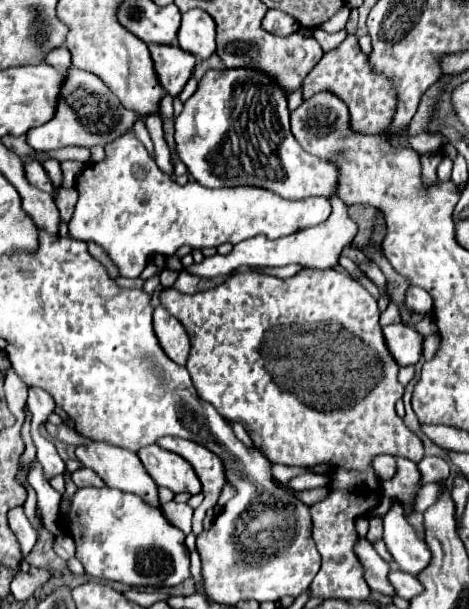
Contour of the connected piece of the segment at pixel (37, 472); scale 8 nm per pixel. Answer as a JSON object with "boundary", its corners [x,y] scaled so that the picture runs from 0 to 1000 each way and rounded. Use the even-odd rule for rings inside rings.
{"boundary":[[[70,755],[66,775],[62,775],[62,791],[79,808],[79,834],[92,847],[92,864],[113,877],[113,880],[139,878],[139,872],[126,864],[126,826],[132,813],[126,811],[100,790],[92,768],[83,755]]]}

